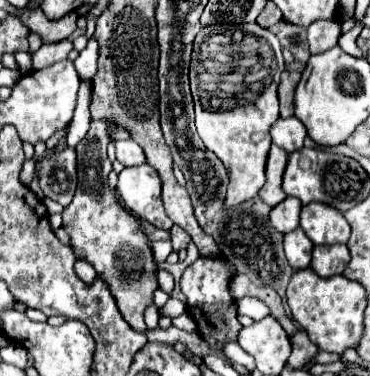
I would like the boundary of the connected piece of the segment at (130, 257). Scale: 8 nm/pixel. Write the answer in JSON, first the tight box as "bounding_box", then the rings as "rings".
{"bounding_box":[63,121,157,331],"rings":[[[91,121],[91,129],[85,139],[75,147],[77,151],[77,191],[69,207],[63,209],[63,227],[69,235],[69,247],[77,259],[89,261],[97,275],[107,283],[119,313],[135,331],[147,331],[143,313],[153,303],[153,291],[157,289],[157,263],[149,247],[149,237],[143,231],[139,219],[123,209],[109,187],[107,175],[111,173],[111,161],[107,159],[107,135],[109,121]]]}

